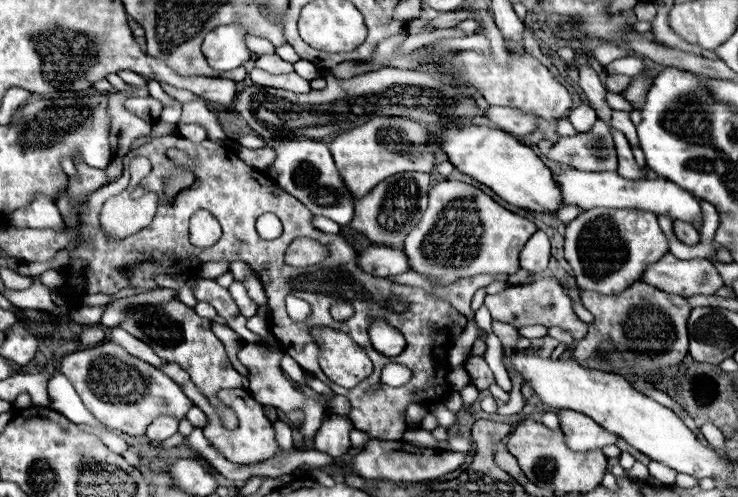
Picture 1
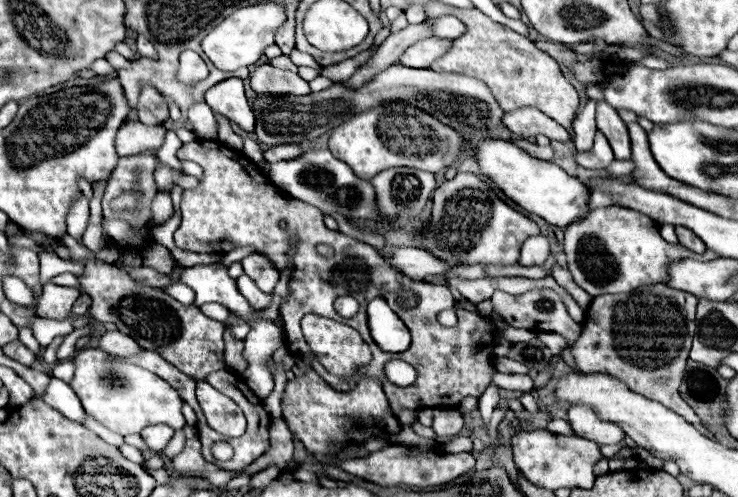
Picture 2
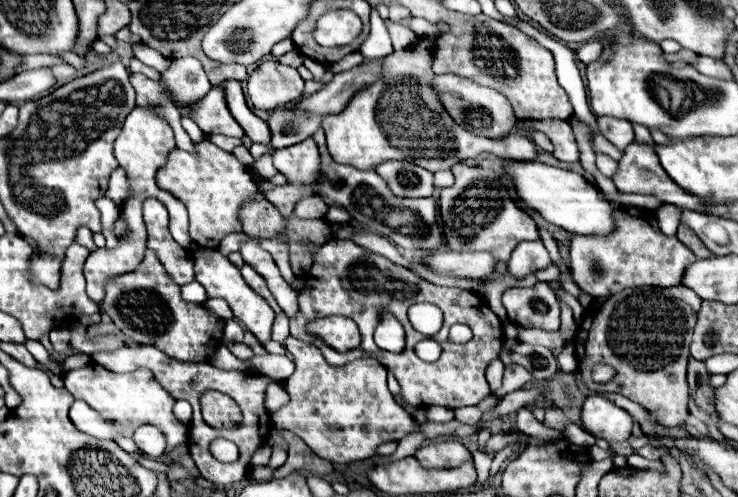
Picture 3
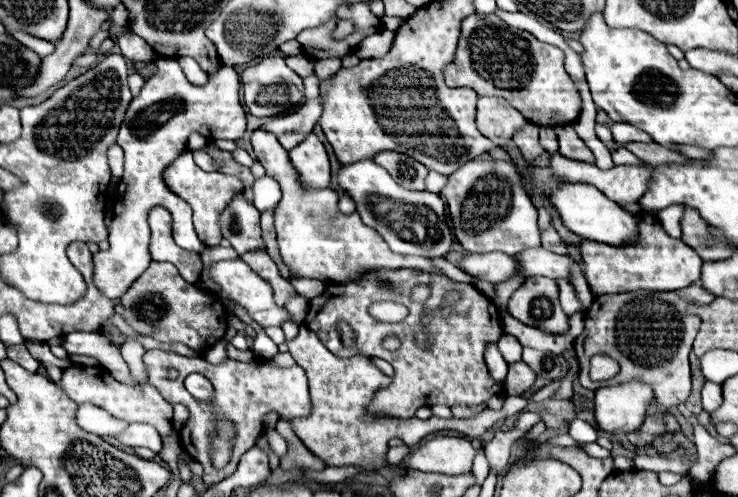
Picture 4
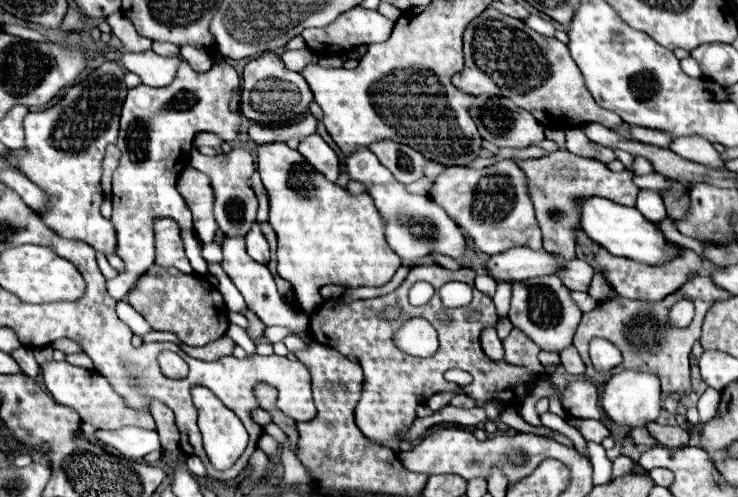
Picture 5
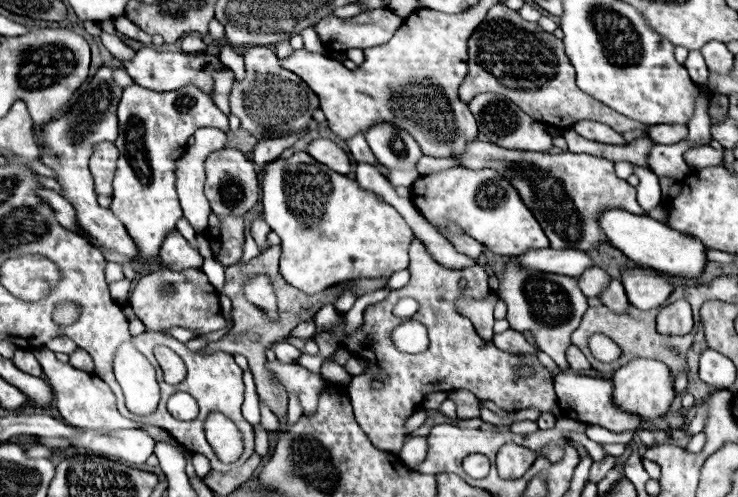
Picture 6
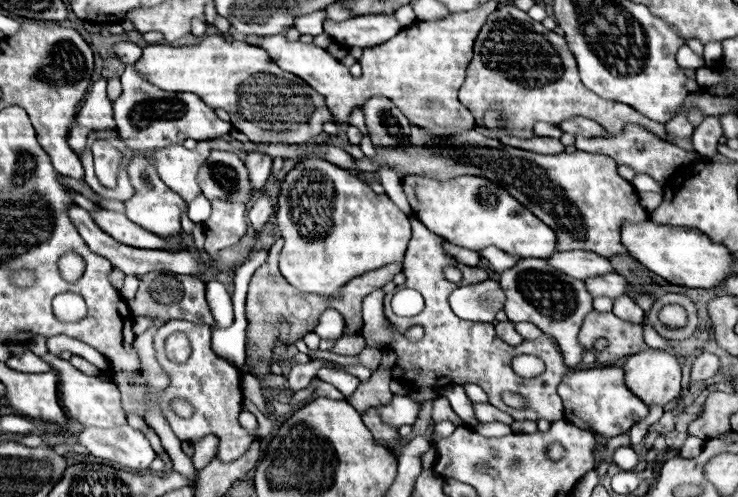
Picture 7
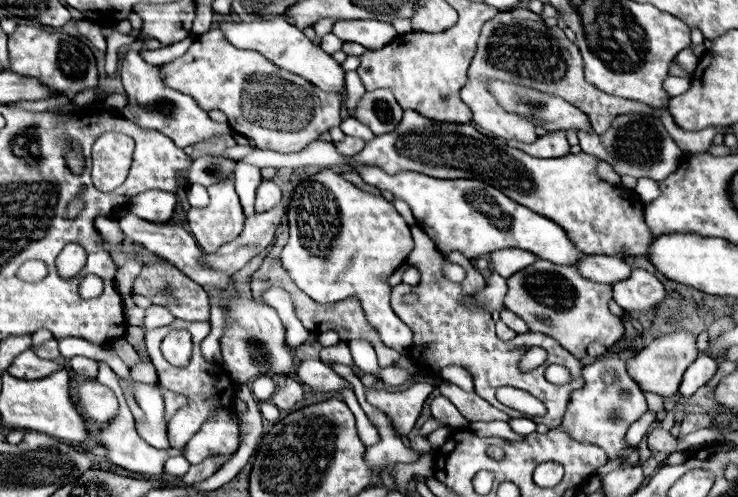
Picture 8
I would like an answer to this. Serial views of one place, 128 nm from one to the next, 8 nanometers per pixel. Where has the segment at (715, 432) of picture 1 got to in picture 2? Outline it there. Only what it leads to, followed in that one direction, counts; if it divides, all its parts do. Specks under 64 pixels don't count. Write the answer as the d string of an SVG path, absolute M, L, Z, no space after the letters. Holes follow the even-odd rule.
M666 284L640 286L628 294L596 296L588 306L584 330L572 346L576 364L584 374L608 374L624 382L632 392L664 404L686 422L700 422L682 400L678 388L692 346L694 314L698 298Z

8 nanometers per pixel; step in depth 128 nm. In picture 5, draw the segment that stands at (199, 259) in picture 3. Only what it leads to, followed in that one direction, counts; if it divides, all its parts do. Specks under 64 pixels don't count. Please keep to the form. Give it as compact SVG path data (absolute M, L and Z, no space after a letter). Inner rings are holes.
M240 236L224 238L222 254L224 254L224 260L222 260L224 272L232 278L232 282L236 284L236 288L238 288L240 294L244 296L246 306L248 306L266 326L286 326L286 328L290 328L290 330L294 330L294 332L304 332L304 330L308 328L308 318L306 318L304 312L292 314L292 310L288 310L288 306L284 306L282 296L280 296L278 290L276 290L276 284L274 284L274 278L272 278L268 266L258 264L258 262L254 262L254 260L248 256L248 252L246 252L246 240L244 240L244 238L240 238Z

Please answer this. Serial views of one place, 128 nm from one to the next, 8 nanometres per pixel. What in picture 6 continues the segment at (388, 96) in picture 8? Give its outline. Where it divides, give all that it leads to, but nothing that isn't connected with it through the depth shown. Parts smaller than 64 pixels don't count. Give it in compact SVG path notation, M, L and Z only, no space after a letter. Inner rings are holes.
M378 122L376 126L370 126L364 134L374 156L386 168L392 170L416 168L422 150L410 136L410 132L404 130L402 126L394 126L390 122Z

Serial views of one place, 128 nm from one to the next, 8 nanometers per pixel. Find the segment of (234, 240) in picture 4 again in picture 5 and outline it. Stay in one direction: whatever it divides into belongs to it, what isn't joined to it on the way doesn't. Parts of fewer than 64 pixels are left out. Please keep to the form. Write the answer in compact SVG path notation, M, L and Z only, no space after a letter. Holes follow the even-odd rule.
M234 148L226 154L216 154L216 156L204 156L198 150L192 150L192 166L204 174L208 174L212 190L214 190L214 216L220 226L220 230L226 236L246 236L250 230L252 222L256 220L256 210L258 210L258 200L252 188L248 186L250 176L254 174L254 160L250 152L242 148Z

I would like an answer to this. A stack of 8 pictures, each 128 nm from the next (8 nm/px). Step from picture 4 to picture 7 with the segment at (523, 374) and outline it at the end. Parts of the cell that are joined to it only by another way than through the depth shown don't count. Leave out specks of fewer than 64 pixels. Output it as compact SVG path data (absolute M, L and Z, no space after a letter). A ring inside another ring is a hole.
M498 322L496 324L496 334L504 340L504 342L508 342L508 344L512 344L512 346L516 346L516 344L520 344L524 338L514 330L514 324L512 322Z

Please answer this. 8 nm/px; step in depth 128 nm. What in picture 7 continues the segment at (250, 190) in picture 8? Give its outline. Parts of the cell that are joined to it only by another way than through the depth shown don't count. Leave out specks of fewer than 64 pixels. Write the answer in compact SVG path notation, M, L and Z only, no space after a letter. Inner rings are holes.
M250 152L244 158L244 166L248 168L248 176L250 176L250 184L252 184L252 196L256 196L262 186L266 184L266 180L270 178L270 166L272 166L272 158L260 152Z

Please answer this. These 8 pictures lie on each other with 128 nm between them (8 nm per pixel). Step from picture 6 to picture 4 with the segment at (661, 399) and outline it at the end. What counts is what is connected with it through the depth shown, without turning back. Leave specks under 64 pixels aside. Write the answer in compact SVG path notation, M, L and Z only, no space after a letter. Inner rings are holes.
M640 380L598 388L594 396L598 428L610 434L628 434L638 430L646 420L652 396L650 384Z

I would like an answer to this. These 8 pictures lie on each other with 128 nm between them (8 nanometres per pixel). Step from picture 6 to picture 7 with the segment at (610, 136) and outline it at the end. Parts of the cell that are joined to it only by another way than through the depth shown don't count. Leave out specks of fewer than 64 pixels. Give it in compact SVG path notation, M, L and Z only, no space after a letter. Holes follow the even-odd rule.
M574 116L574 118L568 118L568 120L564 120L558 128L560 128L562 132L580 134L580 136L586 136L586 138L608 136L608 132L606 132L604 128L600 128L600 124L598 124L598 122L588 120L588 118L584 118L584 116Z

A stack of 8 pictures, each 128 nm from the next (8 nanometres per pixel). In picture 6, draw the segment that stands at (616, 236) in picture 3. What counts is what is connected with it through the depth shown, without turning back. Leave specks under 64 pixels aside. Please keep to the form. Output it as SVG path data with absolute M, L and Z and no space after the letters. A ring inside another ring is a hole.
M622 268L622 284L626 288L630 304L638 310L652 310L662 306L672 294L672 286L660 274L650 274L640 268Z

